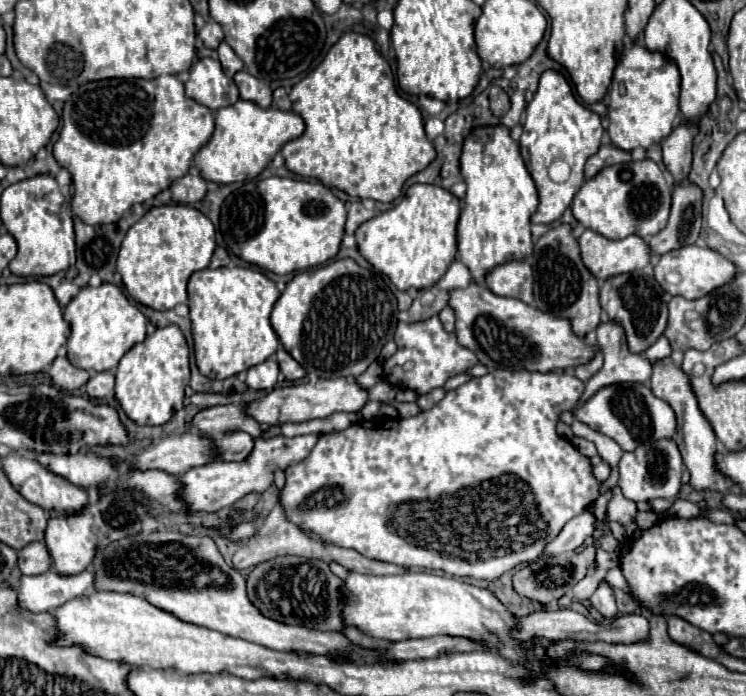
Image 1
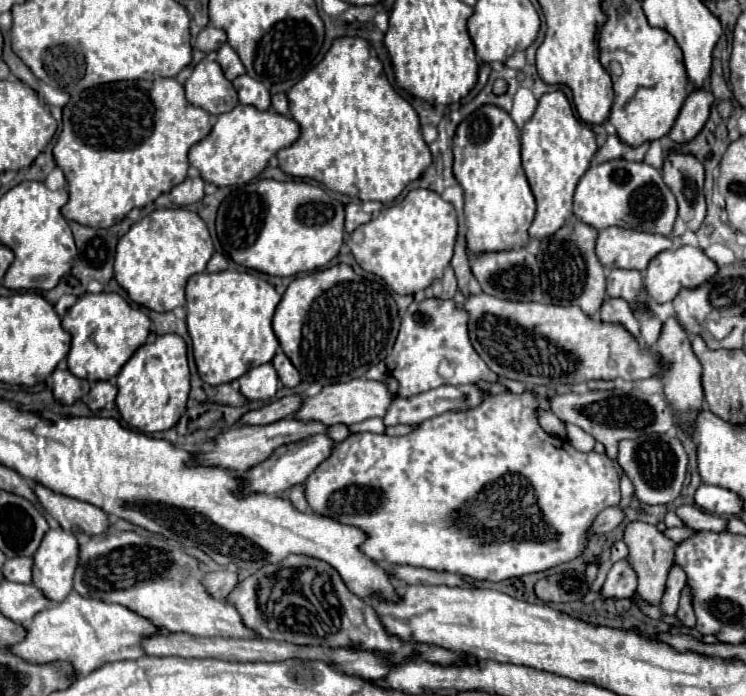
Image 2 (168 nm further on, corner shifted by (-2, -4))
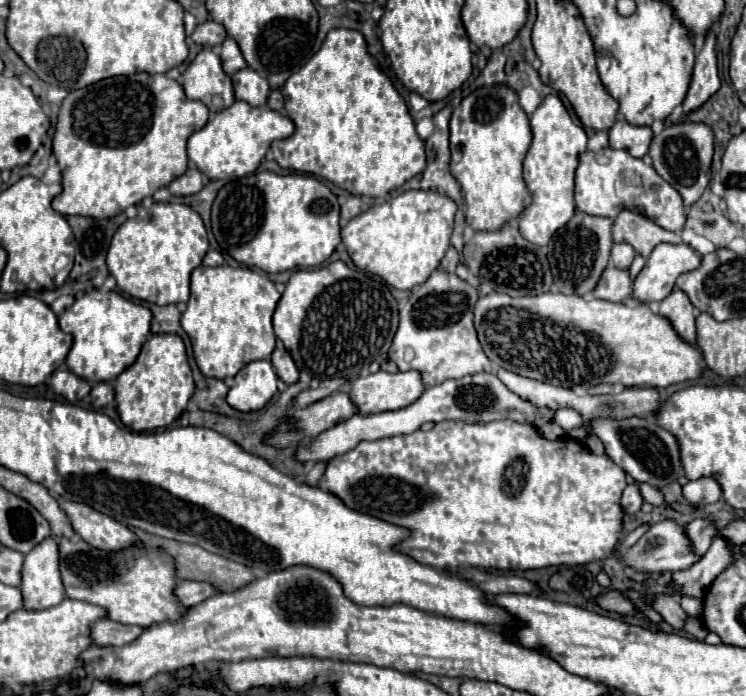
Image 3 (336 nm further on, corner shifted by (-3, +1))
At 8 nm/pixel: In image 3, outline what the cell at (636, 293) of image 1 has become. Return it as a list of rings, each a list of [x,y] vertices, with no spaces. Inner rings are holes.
[[[617,242],[613,244],[613,250],[611,250],[611,264],[615,268],[629,268],[631,262],[635,258],[635,250],[631,244],[625,244],[625,242]]]

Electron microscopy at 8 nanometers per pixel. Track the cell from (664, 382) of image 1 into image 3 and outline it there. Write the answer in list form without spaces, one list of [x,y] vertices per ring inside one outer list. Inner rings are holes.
[[[675,288],[659,306],[659,314],[669,318],[673,322],[673,328],[677,330],[677,334],[687,340],[687,342],[695,342],[695,308],[691,304],[691,300],[685,296],[685,292],[681,292],[679,288]]]

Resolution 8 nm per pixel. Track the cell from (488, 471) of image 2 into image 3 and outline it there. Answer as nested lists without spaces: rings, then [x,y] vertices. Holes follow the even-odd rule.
[[[445,420],[435,424],[433,430],[423,432],[415,430],[413,434],[403,434],[403,436],[391,436],[391,438],[381,438],[373,442],[361,442],[357,448],[335,456],[329,460],[327,470],[323,474],[323,480],[319,482],[319,488],[333,492],[339,496],[349,508],[377,516],[385,522],[403,526],[411,530],[411,536],[403,540],[397,550],[415,558],[421,564],[439,568],[439,570],[459,570],[465,566],[479,566],[479,568],[495,568],[495,570],[531,570],[531,568],[547,568],[547,566],[579,566],[579,564],[589,564],[595,560],[605,560],[609,556],[617,554],[617,542],[621,540],[623,534],[623,508],[621,508],[621,492],[625,490],[625,470],[619,468],[607,454],[595,456],[591,454],[581,442],[565,436],[561,442],[551,442],[543,438],[533,426],[529,424],[519,424],[513,420],[497,420],[489,424],[465,424],[465,422],[455,422],[455,420]]]

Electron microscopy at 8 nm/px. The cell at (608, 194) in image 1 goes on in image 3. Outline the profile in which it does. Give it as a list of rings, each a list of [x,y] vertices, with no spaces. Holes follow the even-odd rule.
[[[601,148],[599,152],[585,150],[579,156],[579,166],[575,172],[575,204],[577,210],[585,214],[607,218],[615,218],[623,208],[639,210],[653,218],[655,224],[671,232],[681,230],[687,222],[679,192],[667,184],[653,166],[647,166],[641,158],[633,158],[629,152],[615,148]]]

